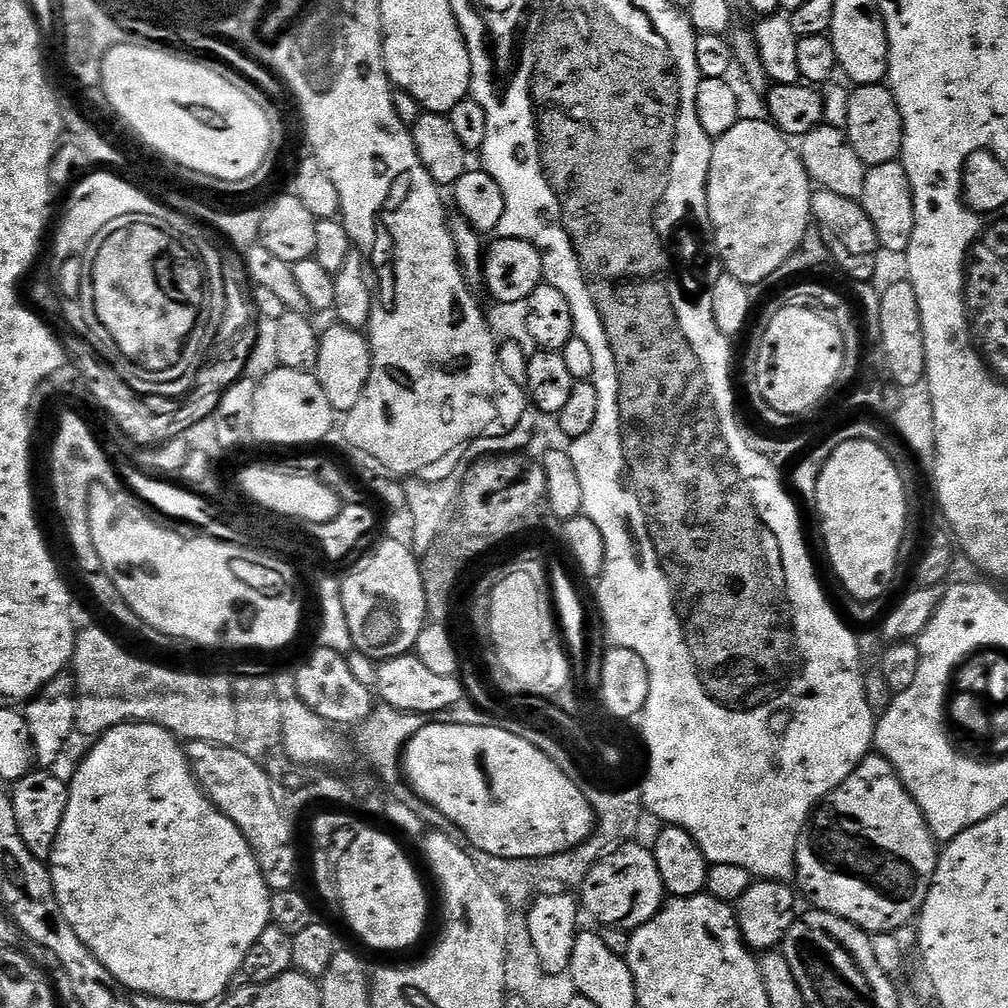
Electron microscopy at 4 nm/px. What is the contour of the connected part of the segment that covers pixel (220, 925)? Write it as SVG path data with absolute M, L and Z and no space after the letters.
M129 722L100 733L93 744L96 745L85 754L84 761L77 766L76 773L68 784L66 814L62 814L62 826L58 826L58 838L52 851L50 871L58 906L62 906L66 922L74 926L74 934L78 934L82 942L86 942L94 958L98 958L98 962L102 962L102 966L110 970L110 974L119 982L120 987L129 993L144 993L158 999L194 1003L197 1006L208 1004L211 1000L219 1001L229 991L228 983L235 978L236 971L239 973L243 969L244 960L250 954L250 950L270 927L272 892L258 866L256 855L252 853L242 830L238 830L238 826L234 826L234 822L230 822L226 814L219 812L212 804L211 798L200 789L200 784L188 762L187 751L171 732L157 724Z

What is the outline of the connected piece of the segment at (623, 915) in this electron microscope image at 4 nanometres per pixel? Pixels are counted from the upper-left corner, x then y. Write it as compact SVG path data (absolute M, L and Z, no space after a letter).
M635 842L622 845L614 854L602 858L586 874L578 889L578 900L583 911L605 928L635 930L660 913L666 903L662 874L658 874L658 862L650 849L643 849Z

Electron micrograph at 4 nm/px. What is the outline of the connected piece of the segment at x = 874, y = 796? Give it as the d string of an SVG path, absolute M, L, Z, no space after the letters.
M869 754L865 756L863 762L859 764L859 766L856 767L855 770L852 771L850 774L850 778L846 778L846 782L842 782L839 784L834 791L832 791L829 796L825 796L822 803L817 807L814 815L809 819L804 833L800 836L800 841L798 842L798 846L796 847L796 874L794 877L795 883L800 883L799 891L802 893L804 891L804 896L806 899L809 900L811 907L813 909L822 911L822 912L829 912L830 914L834 914L838 918L842 918L846 922L850 922L854 926L858 926L861 928L862 931L867 932L869 934L875 934L878 932L896 932L897 930L900 930L900 927L903 926L903 924L908 924L917 919L920 915L921 908L924 907L924 899L928 897L928 891L930 890L930 886L934 883L936 879L936 862L938 859L938 841L935 836L932 835L932 831L930 830L930 826L926 822L926 818L924 817L924 811L920 809L918 806L918 802L914 802L914 798L908 793L906 790L906 786L903 782L899 780L896 776L896 771L894 770L894 766L890 766L890 762L888 761L885 756L881 756L879 754Z

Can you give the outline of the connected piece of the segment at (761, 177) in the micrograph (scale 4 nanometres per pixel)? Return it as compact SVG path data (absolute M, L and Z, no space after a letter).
M765 118L737 120L734 126L730 126L730 130L726 130L726 134L715 137L712 145L706 202L716 255L727 275L749 286L770 278L770 274L774 274L774 270L778 270L786 258L793 256L809 235L814 185L800 160L799 151L788 144L791 144L789 137Z

